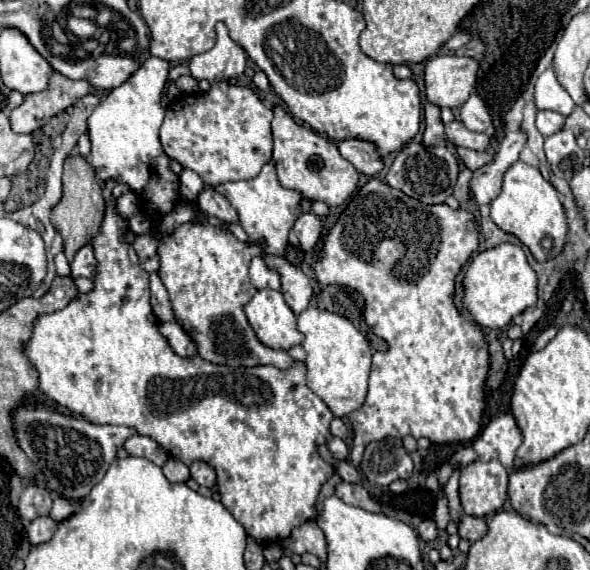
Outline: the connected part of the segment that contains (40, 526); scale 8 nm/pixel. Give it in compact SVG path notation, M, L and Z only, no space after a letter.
M39 516L37 520L31 522L31 526L27 528L27 540L31 544L41 544L45 540L49 540L49 536L53 536L53 528L57 528L57 522L49 516Z

